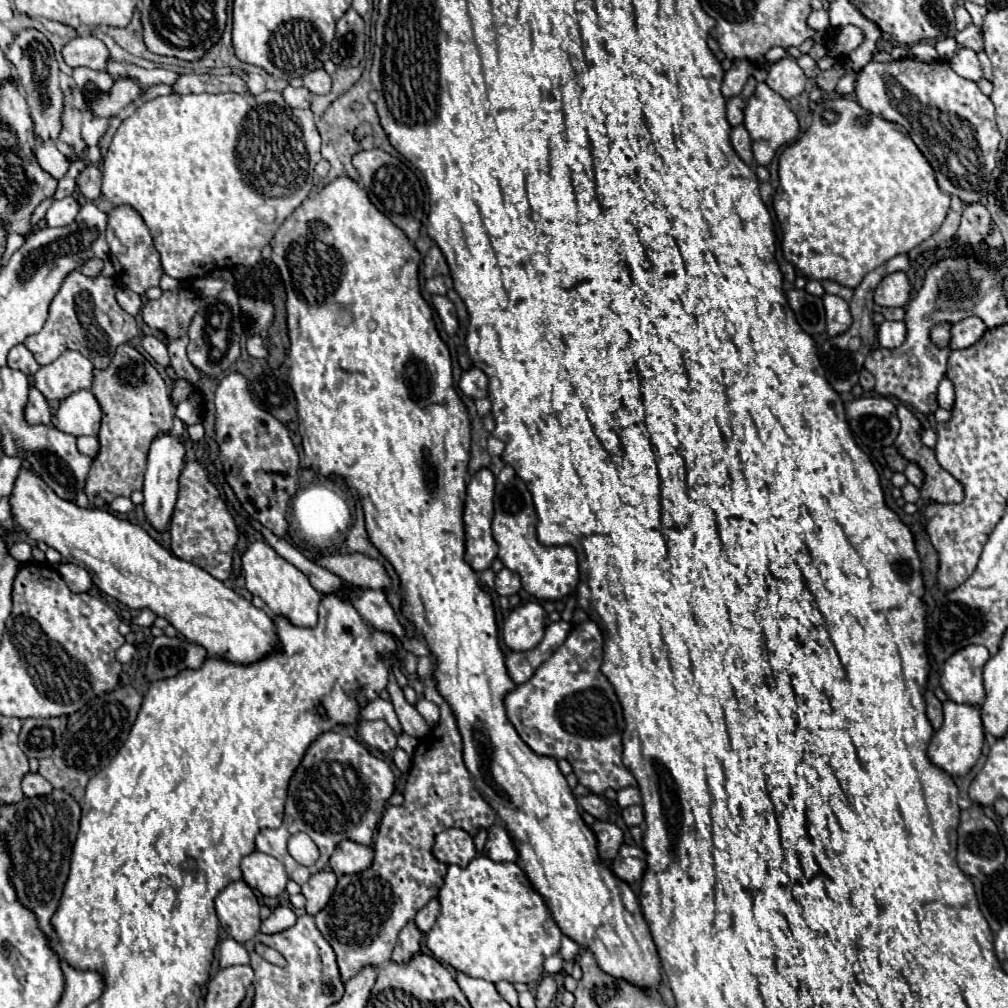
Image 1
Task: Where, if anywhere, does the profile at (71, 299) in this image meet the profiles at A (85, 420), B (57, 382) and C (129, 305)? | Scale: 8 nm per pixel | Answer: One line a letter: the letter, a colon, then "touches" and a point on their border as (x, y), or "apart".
A: apart
B: touches (74, 350)
C: touches (119, 304)

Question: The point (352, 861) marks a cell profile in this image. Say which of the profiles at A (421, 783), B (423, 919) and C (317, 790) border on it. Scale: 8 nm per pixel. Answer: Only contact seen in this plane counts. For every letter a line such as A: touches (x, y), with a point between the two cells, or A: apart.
A: touches (364, 869)
B: apart
C: touches (343, 840)

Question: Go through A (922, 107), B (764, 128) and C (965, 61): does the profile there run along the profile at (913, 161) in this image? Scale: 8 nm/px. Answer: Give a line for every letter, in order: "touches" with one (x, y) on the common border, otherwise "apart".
A: touches (910, 138)
B: touches (795, 139)
C: apart

